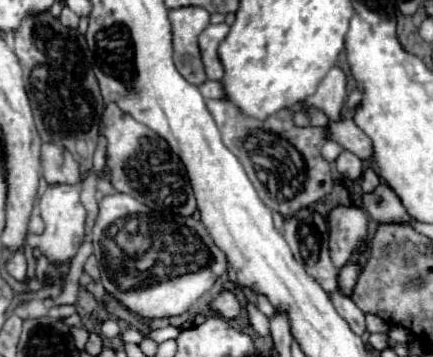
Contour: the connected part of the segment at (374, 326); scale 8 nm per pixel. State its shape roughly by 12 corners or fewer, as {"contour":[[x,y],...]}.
{"contour":[[367,313],[369,333],[387,333],[387,323],[379,315]]}

